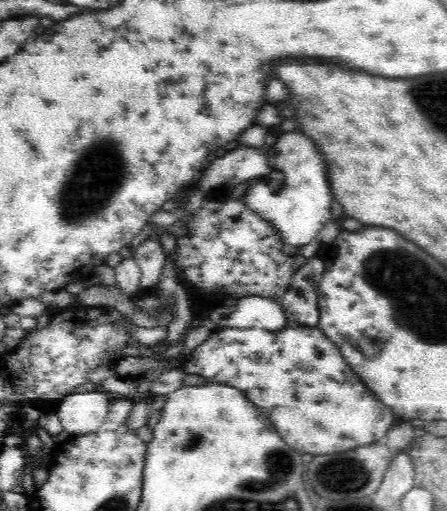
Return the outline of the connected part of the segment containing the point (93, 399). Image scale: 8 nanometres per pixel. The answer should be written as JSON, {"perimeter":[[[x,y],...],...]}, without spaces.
{"perimeter":[[[101,390],[71,393],[61,401],[55,413],[65,432],[73,435],[89,434],[103,424],[114,399],[116,396]]]}

